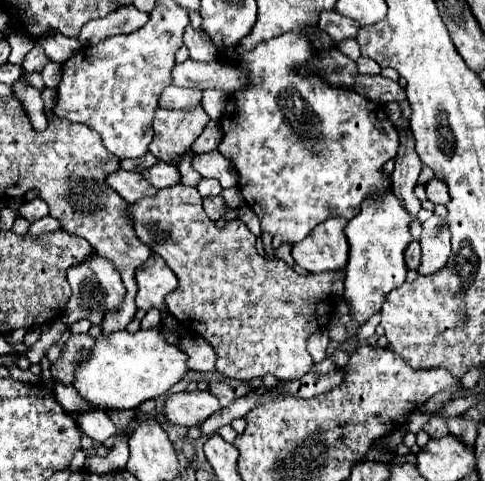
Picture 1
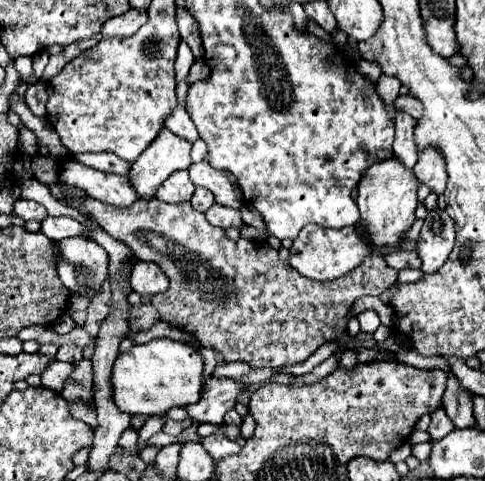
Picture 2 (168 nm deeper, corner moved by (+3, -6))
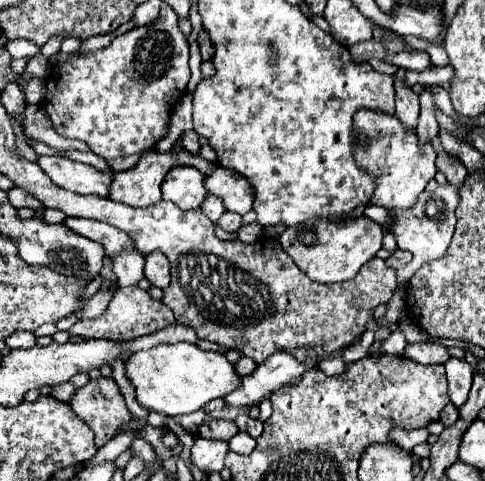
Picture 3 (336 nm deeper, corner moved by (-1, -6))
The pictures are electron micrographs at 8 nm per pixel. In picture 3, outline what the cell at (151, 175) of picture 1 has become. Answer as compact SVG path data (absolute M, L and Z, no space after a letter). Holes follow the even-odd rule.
M175 167L175 171L169 171L161 187L163 199L175 203L183 211L195 209L203 203L207 195L203 179L205 175L195 171L193 167Z

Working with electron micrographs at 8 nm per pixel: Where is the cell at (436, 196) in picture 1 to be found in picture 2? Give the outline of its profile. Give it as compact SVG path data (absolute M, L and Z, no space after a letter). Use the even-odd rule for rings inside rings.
M425 147L427 151L419 153L419 159L413 167L417 179L421 179L421 183L429 185L431 191L435 191L437 195L441 195L445 191L447 185L447 175L445 175L445 161L441 159L439 151L433 151L433 147Z

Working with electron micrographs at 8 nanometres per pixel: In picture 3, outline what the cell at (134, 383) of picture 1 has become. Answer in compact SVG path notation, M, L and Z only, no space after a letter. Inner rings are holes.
M189 343L157 345L153 349L133 353L125 361L125 373L135 385L137 403L149 411L157 411L167 417L193 413L211 399L225 397L239 385L239 375L235 373L233 363L225 359L225 355L203 351L197 345Z

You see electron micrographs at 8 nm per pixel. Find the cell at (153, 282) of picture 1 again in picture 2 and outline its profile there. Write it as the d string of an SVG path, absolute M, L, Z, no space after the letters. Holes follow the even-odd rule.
M139 261L129 277L129 283L133 287L133 291L137 291L141 297L143 295L155 295L155 293L163 293L169 287L169 279L167 275L157 267L157 263L145 263Z

